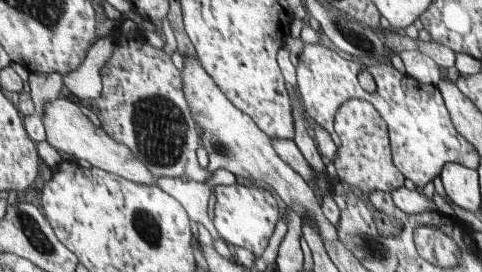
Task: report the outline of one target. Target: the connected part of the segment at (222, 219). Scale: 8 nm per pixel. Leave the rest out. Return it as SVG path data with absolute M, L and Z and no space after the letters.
M244 183L217 188L218 201L215 203L215 226L223 241L229 246L240 246L250 249L257 256L266 251L270 239L276 231L280 218L278 199L263 188L244 187Z

